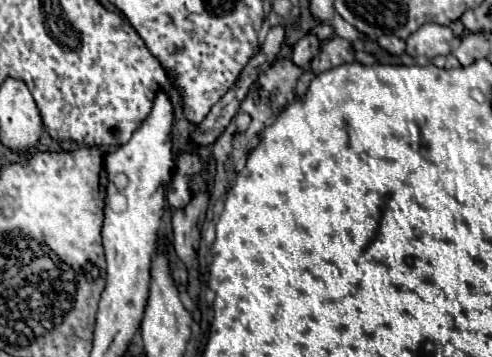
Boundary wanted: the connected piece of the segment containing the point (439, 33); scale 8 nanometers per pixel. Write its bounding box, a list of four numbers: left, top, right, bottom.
[407,24,455,60]

